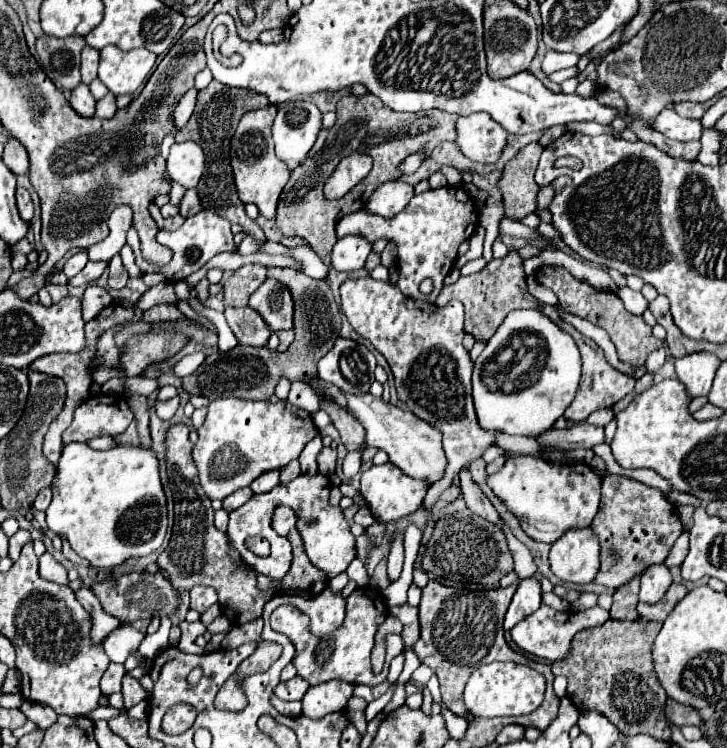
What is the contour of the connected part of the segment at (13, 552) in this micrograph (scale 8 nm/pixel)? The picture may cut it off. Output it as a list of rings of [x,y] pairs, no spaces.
[[[18,529],[18,531],[10,537],[10,551],[8,551],[8,555],[10,555],[12,561],[18,559],[20,549],[22,549],[30,539],[32,539],[32,537],[30,537],[30,531],[28,531],[28,529]]]

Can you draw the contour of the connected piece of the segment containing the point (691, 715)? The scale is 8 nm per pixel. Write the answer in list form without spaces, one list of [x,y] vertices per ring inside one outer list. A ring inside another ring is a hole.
[[[670,699],[666,703],[666,715],[674,725],[680,725],[680,727],[682,725],[698,725],[704,729],[704,723],[694,707],[688,707],[688,705],[682,705],[682,703],[676,703]]]

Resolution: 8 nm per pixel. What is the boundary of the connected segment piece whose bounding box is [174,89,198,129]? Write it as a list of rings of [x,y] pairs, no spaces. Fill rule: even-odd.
[[[190,89],[190,91],[180,99],[180,103],[176,105],[176,111],[174,111],[174,123],[176,123],[178,129],[184,127],[184,125],[188,123],[190,115],[192,115],[192,111],[194,111],[196,101],[198,101],[198,89]]]

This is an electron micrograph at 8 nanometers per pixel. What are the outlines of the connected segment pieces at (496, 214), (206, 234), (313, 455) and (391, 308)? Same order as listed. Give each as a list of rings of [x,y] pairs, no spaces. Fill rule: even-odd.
[[[498,202],[491,206],[485,205],[479,212],[479,225],[485,228],[486,236],[483,243],[483,258],[490,262],[493,259],[492,244],[498,235],[500,220],[505,216],[504,203]]]
[[[202,209],[200,213],[188,217],[188,219],[184,221],[184,225],[178,227],[176,231],[166,231],[166,229],[158,231],[156,241],[158,241],[160,245],[166,245],[166,247],[170,247],[170,249],[174,251],[174,257],[172,257],[172,261],[170,261],[166,267],[156,267],[156,265],[146,263],[146,261],[142,259],[142,255],[140,255],[140,239],[138,239],[136,229],[132,227],[132,231],[128,231],[128,245],[132,247],[132,251],[134,251],[134,255],[136,255],[136,265],[140,267],[140,271],[144,271],[144,273],[162,273],[162,275],[166,277],[166,281],[172,281],[172,283],[182,281],[182,279],[186,279],[188,275],[196,273],[196,271],[198,271],[202,265],[206,265],[216,253],[220,253],[220,251],[234,251],[234,249],[236,249],[236,245],[234,245],[234,241],[232,241],[230,223],[228,223],[226,219],[220,219],[214,211],[204,211],[204,209]]]
[[[322,437],[312,439],[312,441],[304,447],[304,451],[302,451],[302,455],[300,455],[302,473],[316,473],[316,471],[318,471],[318,455],[320,455],[322,449],[324,449]]]
[[[372,277],[344,281],[340,287],[340,295],[342,311],[346,313],[356,333],[368,339],[386,357],[394,373],[398,399],[406,403],[414,415],[418,415],[426,423],[432,423],[432,427],[442,433],[442,445],[446,451],[448,465],[444,471],[444,479],[436,481],[424,497],[424,511],[428,513],[428,523],[414,563],[414,583],[418,583],[418,587],[424,587],[428,583],[428,575],[424,575],[420,563],[422,553],[426,551],[424,545],[430,541],[436,523],[430,517],[432,507],[436,505],[438,497],[452,485],[454,477],[460,475],[460,471],[472,461],[482,457],[482,453],[490,445],[494,445],[494,439],[498,435],[498,431],[482,429],[474,413],[470,385],[472,359],[470,351],[462,345],[464,307],[460,301],[450,301],[448,305],[438,307],[426,301],[408,299],[400,293],[396,285],[374,281]]]

